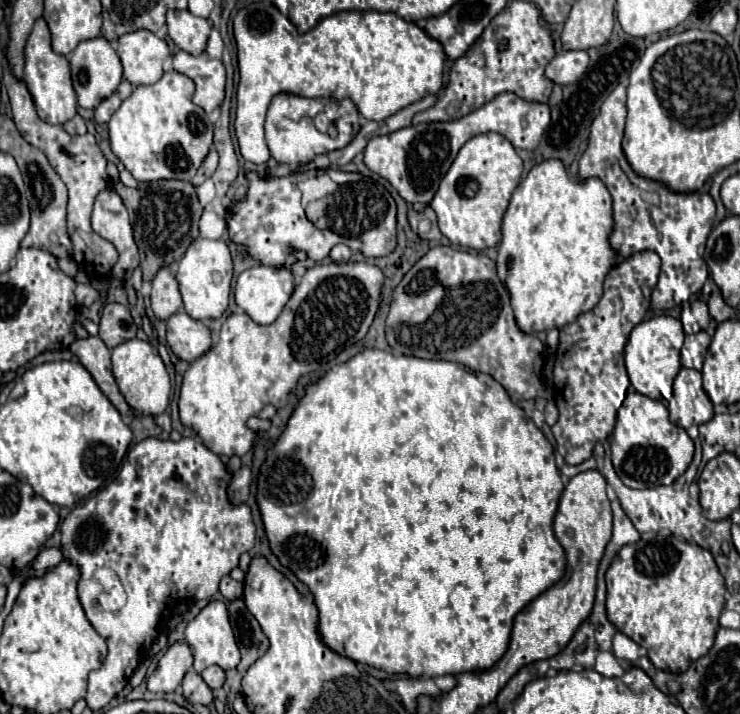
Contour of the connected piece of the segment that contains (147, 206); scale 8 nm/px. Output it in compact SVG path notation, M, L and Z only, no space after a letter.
M159 180L139 184L137 188L127 188L121 182L115 182L113 188L115 192L119 192L133 224L135 242L141 254L143 280L153 280L163 264L177 262L185 254L189 244L199 236L197 224L203 208L197 200L195 186L181 180Z

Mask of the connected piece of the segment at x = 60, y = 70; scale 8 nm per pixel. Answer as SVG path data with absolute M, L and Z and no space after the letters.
M39 18L27 38L25 44L25 76L23 76L37 114L41 120L49 122L49 124L65 124L67 120L71 120L77 114L77 96L71 84L71 70L69 70L69 62L65 56L57 54L51 50L51 34L47 28L47 22L43 18Z

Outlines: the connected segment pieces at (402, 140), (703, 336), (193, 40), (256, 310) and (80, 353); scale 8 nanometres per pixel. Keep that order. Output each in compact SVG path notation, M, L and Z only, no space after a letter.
M503 92L493 98L489 104L473 110L471 114L453 120L453 122L433 122L433 124L415 124L401 128L397 132L375 136L365 148L365 166L389 180L399 196L417 212L423 212L433 200L441 178L447 174L447 168L455 160L459 148L473 136L485 132L497 132L505 136L515 148L535 150L543 132L549 126L549 106L525 102L511 92Z
M705 331L687 335L680 352L682 366L701 371L710 342L711 337Z
M169 10L167 28L171 40L193 56L199 56L205 50L211 32L209 20L193 16L189 10Z
M261 264L239 274L237 284L235 284L235 302L239 308L243 308L251 316L253 322L267 326L277 320L283 306L291 298L293 288L295 288L295 280L287 268L273 268L273 266Z
M87 336L87 338L75 338L69 350L79 358L79 362L89 370L101 392L111 400L111 404L121 412L121 416L133 416L133 410L127 406L125 398L121 396L111 366L107 360L111 360L109 348L103 344L99 336Z

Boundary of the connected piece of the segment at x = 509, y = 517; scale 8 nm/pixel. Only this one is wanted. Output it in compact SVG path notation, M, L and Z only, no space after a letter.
M365 350L365 352L359 352L349 362L333 366L323 378L319 378L315 384L307 386L305 398L299 402L297 410L289 418L287 428L281 434L281 438L277 440L277 444L269 450L267 460L261 466L261 476L257 480L257 502L259 502L259 508L261 508L261 516L263 516L263 524L265 524L265 532L267 532L271 550L273 550L273 554L279 558L279 562L283 566L287 566L289 570L293 570L297 574L297 578L309 586L311 594L315 596L315 606L319 610L317 628L319 628L321 640L331 650L335 650L337 654L341 654L341 656L345 656L349 660L351 660L351 652L355 652L355 662L359 662L359 664L367 664L371 668L385 670L389 674L407 674L411 678L419 678L419 676L435 678L435 676L445 676L445 674L461 674L461 672L471 672L471 670L487 670L487 668L495 666L501 660L501 656L507 650L509 634L511 634L511 628L513 628L513 618L517 616L517 612L521 612L535 596L539 596L541 592L545 592L547 588L551 588L555 582L559 582L561 576L565 574L565 552L563 552L561 544L557 542L557 538L553 534L553 518L555 518L555 512L557 512L557 504L559 504L561 492L563 492L563 484L561 484L561 474L557 470L557 464L555 464L551 442L533 424L533 420L529 422L527 416L525 416L525 412L517 404L511 402L509 394L505 392L505 388L497 380L493 380L487 374L473 372L473 370L461 366L461 364L455 364L455 362L423 360L423 358L415 358L415 356L393 356L391 352L383 352L383 350Z

